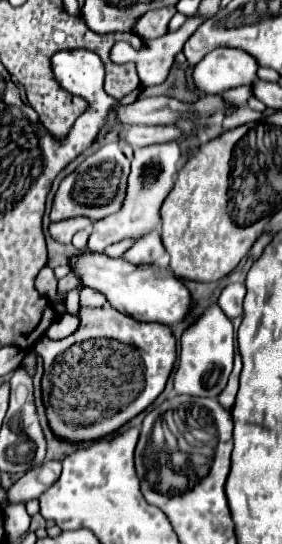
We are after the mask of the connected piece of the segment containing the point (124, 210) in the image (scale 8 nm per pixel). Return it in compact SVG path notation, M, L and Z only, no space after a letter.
M177 142L135 148L135 156L131 162L131 174L129 174L129 182L127 182L127 194L125 194L125 200L121 204L121 210L105 216L93 224L93 230L89 236L89 250L103 252L107 246L117 244L117 242L127 240L127 238L141 240L157 228L159 208L173 188L173 174L177 172L179 158L181 158L181 152L179 152Z

